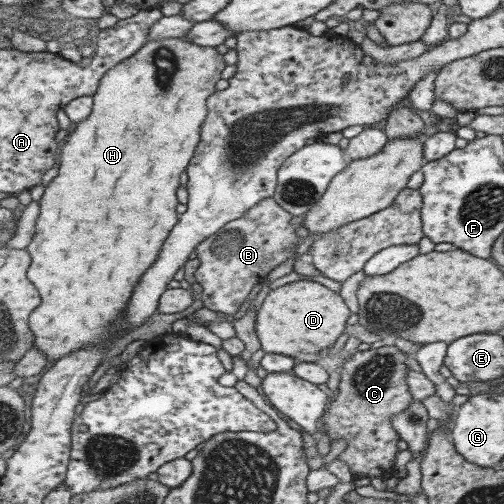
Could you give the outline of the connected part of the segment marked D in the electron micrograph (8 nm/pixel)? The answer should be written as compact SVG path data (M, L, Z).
M300 280L285 284L271 290L257 311L255 332L260 341L260 347L268 354L284 354L300 361L317 362L329 356L332 345L338 337L348 329L346 321L350 316L350 309L340 293L315 282Z

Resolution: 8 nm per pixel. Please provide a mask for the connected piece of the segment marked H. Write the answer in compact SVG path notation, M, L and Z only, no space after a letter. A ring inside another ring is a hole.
M183 37L149 40L132 56L120 61L104 73L104 77L100 80L98 89L93 95L91 114L71 128L71 132L66 138L66 144L60 150L58 175L45 187L39 201L39 216L34 236L25 248L31 256L27 276L41 298L40 306L34 308L30 314L29 325L34 333L34 345L42 350L53 364L70 352L81 350L82 347L88 345L108 346L114 339L118 340L122 337L124 330L120 328L120 325L122 325L124 309L132 297L132 291L134 291L136 283L140 281L142 273L158 259L162 243L178 223L179 215L176 213L176 205L179 202L176 190L181 186L182 172L187 169L188 163L195 156L196 148L200 144L202 122L207 120L208 115L207 101L217 92L216 83L222 79L222 70L227 66L222 56L216 47L200 46Z

